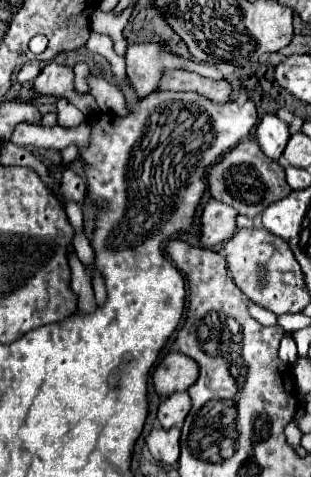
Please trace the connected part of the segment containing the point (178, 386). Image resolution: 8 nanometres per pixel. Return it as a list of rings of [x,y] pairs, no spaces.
[[[167,353],[153,373],[153,385],[161,397],[169,397],[177,391],[187,391],[197,377],[197,361],[181,353]]]

